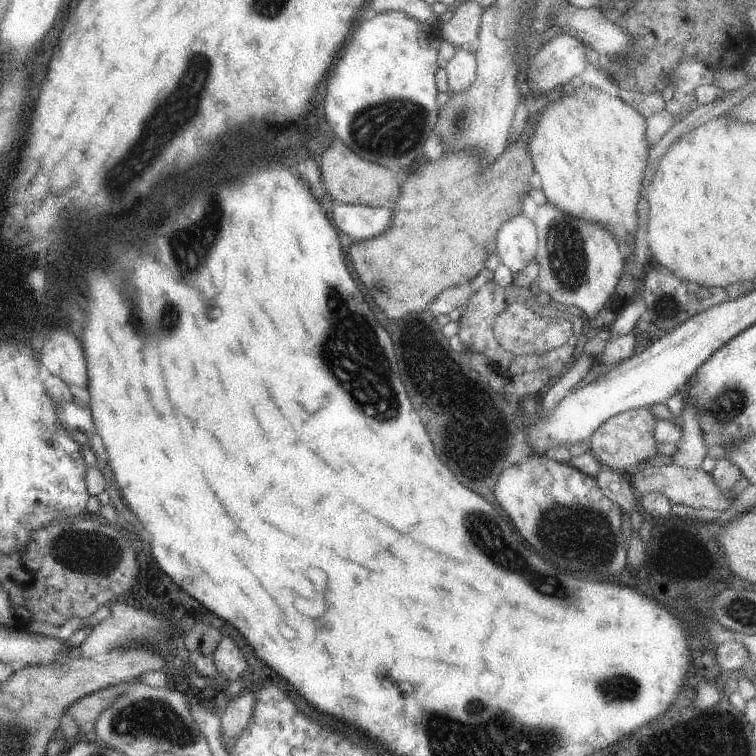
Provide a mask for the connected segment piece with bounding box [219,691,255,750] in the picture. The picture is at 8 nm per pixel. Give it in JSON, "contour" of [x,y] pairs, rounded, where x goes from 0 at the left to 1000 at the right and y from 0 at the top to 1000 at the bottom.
{"contour":[[[335,914],[316,918],[299,927],[295,944],[290,950],[290,981],[300,992],[300,987],[319,971],[319,966],[329,952],[335,937]]]}

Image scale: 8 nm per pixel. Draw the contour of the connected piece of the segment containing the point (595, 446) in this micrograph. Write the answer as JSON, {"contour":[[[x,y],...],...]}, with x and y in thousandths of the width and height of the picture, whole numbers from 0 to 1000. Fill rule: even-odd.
{"contour":[[[840,538],[807,550],[790,565],[776,581],[776,598],[786,603],[796,616],[808,618],[820,624],[849,616],[853,608],[866,601],[868,585],[864,581],[866,553],[858,546],[857,538]]]}

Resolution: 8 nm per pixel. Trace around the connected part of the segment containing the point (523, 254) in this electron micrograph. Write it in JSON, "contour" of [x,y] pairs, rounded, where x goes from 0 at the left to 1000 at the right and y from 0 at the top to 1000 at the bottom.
{"contour":[[[681,286],[667,294],[652,317],[652,335],[660,341],[661,349],[677,362],[706,347],[710,307],[702,291],[697,291],[694,286]]]}

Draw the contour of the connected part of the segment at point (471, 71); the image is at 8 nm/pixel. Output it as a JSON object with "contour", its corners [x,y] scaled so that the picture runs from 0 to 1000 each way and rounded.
{"contour":[[[624,62],[603,63],[599,74],[589,85],[587,94],[591,103],[593,122],[612,122],[626,108],[631,91],[631,79],[627,77]]]}

